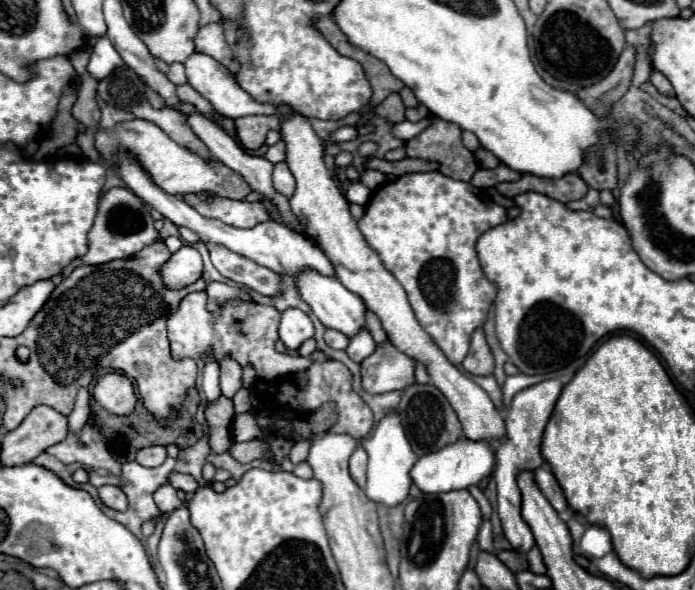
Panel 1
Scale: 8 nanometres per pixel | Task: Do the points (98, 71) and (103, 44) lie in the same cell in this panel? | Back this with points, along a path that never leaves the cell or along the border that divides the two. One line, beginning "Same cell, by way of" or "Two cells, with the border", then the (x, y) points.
Same cell, by way of (103, 63)

